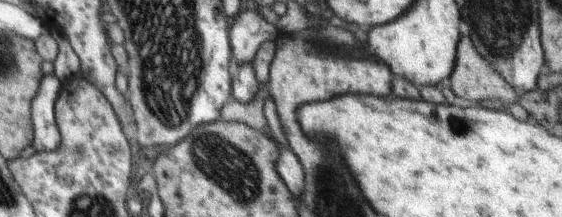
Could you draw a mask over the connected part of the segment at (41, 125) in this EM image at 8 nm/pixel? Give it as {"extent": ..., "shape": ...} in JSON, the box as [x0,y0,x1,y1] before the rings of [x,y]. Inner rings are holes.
{"extent":[31,71,64,152],"shape":[[[53,71],[44,76],[40,92],[33,100],[32,117],[35,128],[31,145],[37,152],[56,151],[63,142],[61,126],[56,119],[56,104],[63,86],[64,83]]]}

